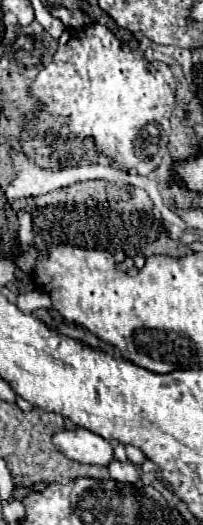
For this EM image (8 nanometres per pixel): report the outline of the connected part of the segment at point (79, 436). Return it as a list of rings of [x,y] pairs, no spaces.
[[[86,428],[62,430],[52,436],[52,444],[70,460],[82,464],[98,464],[108,466],[114,458],[112,444],[98,434],[92,434]]]

